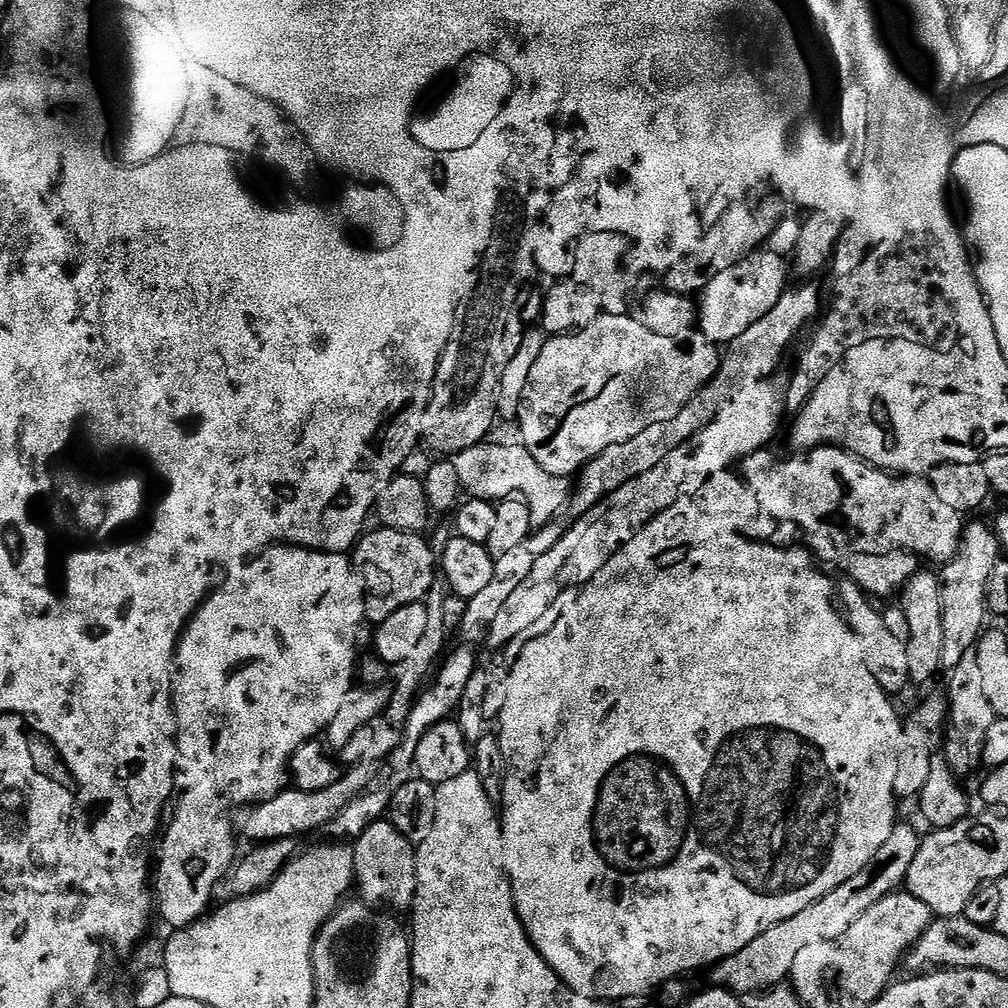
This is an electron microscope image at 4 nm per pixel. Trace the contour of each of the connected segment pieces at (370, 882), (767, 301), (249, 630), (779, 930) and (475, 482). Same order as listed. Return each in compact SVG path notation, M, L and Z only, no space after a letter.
M385 818L374 822L357 838L352 848L354 854L355 887L367 903L384 910L411 909L418 886L416 865L417 845L411 844L403 834Z
M760 248L756 251L751 251L748 255L744 256L742 259L738 261L738 263L734 263L732 265L727 265L721 267L720 271L717 273L713 273L709 277L710 282L707 284L702 298L700 297L700 301L698 304L698 328L699 331L706 334L706 338L708 338L712 344L717 346L725 346L724 344L734 344L739 335L743 333L747 329L747 327L754 325L755 322L758 322L758 319L762 318L763 315L767 313L778 302L778 298L780 297L780 293L782 291L782 285L780 285L780 252L776 248Z
M273 546L265 548L258 558L247 561L224 584L211 593L195 616L188 621L180 637L180 645L176 648L174 666L177 672L172 686L172 700L204 700L204 712L212 716L212 724L208 724L208 732L220 732L220 764L212 768L212 776L216 780L224 780L224 788L228 788L227 803L235 806L251 806L262 800L269 800L285 791L290 784L290 765L292 755L306 743L327 733L330 722L334 722L334 714L338 714L342 702L354 690L354 677L357 675L358 653L356 654L356 635L360 632L360 623L365 623L364 614L364 581L347 555L339 552L313 552L310 548L295 546Z
M897 823L886 842L882 842L878 854L874 854L874 858L862 870L858 870L858 874L854 874L850 882L842 882L838 890L826 894L826 898L814 902L814 906L806 906L802 914L794 914L794 918L786 918L786 922L770 926L770 930L754 938L750 946L742 946L738 954L720 961L711 969L711 983L737 994L764 994L783 985L780 983L783 980L785 983L791 977L794 958L798 958L804 947L810 946L810 942L833 940L846 934L846 930L850 930L850 926L854 926L854 922L858 922L858 918L862 918L862 914L866 914L870 906L882 902L886 894L897 891L907 881L908 871L918 854L921 839L921 833L916 833L910 825Z
M492 443L476 444L472 448L461 448L456 452L454 463L458 470L461 489L469 497L477 500L499 502L509 498L519 498L530 510L533 525L543 526L553 523L557 519L556 515L569 503L569 481L565 477L555 476L542 470L542 466L534 462L530 450L525 448L523 443Z

